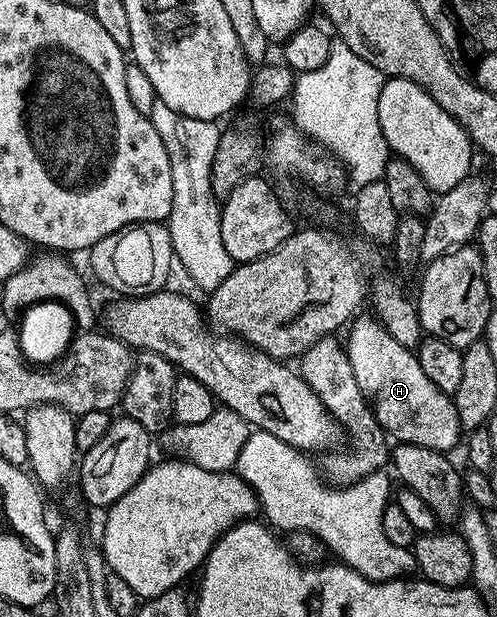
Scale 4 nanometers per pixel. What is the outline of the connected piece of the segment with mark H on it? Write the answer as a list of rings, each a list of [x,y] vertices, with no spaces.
[[[359,322],[351,327],[352,335],[346,341],[350,368],[384,433],[397,443],[452,452],[462,442],[462,427],[455,401],[434,388],[431,380],[426,380],[426,372],[422,372],[422,364],[418,364],[415,353],[398,344],[380,322]]]

